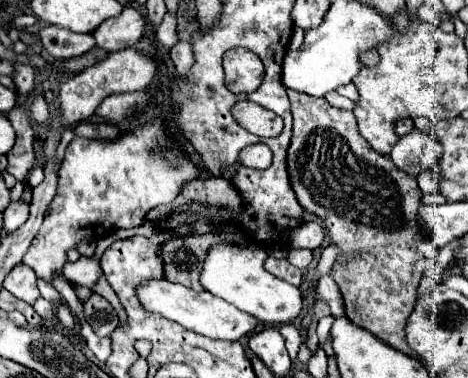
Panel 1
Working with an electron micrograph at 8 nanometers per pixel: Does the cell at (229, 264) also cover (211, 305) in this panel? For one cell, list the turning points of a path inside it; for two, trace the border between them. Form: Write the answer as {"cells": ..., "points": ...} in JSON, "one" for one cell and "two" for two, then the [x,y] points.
{"cells":"two","points":[[204,290],[225,299],[228,303],[253,315],[261,322]]}

